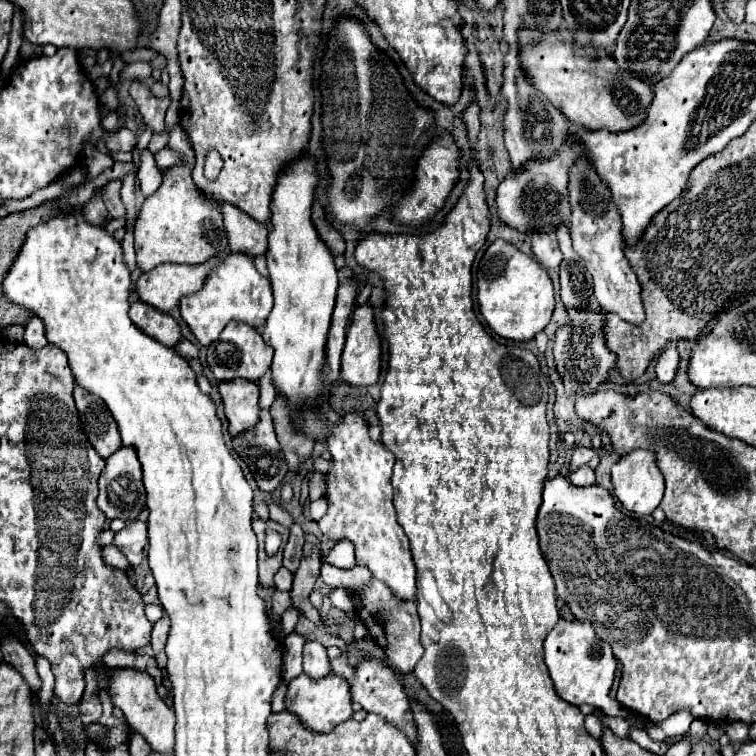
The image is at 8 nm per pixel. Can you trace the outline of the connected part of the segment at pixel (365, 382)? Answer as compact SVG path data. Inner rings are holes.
M370 302L358 306L346 334L340 378L354 386L370 386L380 376L382 344Z

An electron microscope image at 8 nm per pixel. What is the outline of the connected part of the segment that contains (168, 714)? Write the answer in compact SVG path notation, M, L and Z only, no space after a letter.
M114 668L108 674L108 696L116 708L124 712L126 722L134 732L140 732L156 752L172 754L175 746L175 713L164 704L164 700L156 694L156 684L148 672L136 668Z

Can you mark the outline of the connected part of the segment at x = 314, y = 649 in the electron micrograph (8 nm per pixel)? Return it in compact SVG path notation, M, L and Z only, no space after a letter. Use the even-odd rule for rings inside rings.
M306 642L304 644L304 672L310 678L322 678L332 672L330 664L328 664L326 648L320 642Z

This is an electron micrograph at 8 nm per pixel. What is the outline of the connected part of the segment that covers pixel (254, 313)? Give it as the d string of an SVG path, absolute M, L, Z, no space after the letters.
M230 252L226 258L222 258L220 264L210 270L208 278L204 280L204 286L198 292L188 294L180 300L180 316L202 346L214 342L230 320L238 320L254 328L262 326L270 314L270 308L272 286L268 278L258 274L252 258L244 252Z

